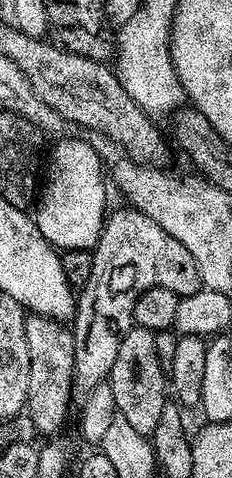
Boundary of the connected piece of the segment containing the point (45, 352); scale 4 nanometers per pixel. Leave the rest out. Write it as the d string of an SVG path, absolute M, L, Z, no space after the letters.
M28 314L24 317L26 326L26 346L30 350L30 386L28 387L28 403L26 415L34 420L34 426L39 430L58 428L68 414L68 402L74 397L72 379L74 378L74 338L71 327L59 320L52 320L49 316Z

